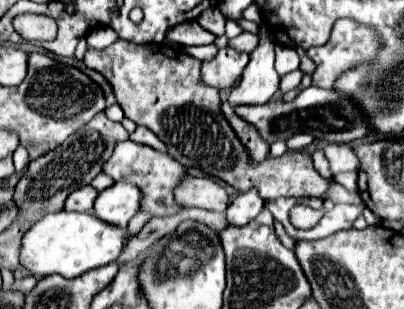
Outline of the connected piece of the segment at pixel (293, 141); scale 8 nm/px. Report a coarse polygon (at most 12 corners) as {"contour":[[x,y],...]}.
{"contour":[[305,134],[291,136],[287,150],[303,150],[315,138]]}

